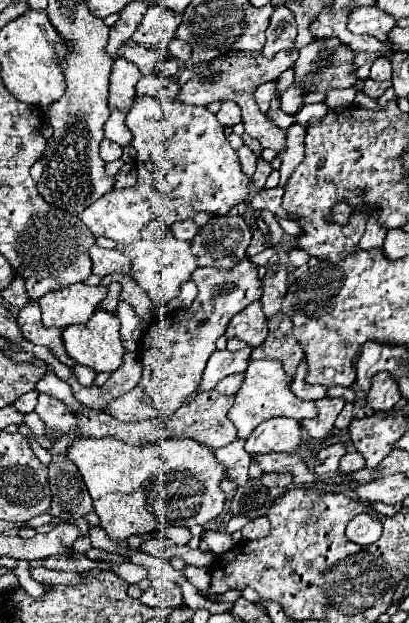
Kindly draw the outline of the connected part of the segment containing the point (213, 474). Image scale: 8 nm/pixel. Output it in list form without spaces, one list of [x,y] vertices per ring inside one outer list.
[[[111,437],[105,439],[77,439],[67,451],[71,461],[79,467],[89,495],[93,499],[93,511],[99,515],[101,527],[113,541],[127,541],[131,535],[143,535],[153,531],[165,531],[169,527],[193,527],[205,525],[215,519],[225,505],[227,495],[221,491],[221,481],[227,477],[227,467],[215,459],[215,451],[195,439],[165,439],[151,447],[129,445]]]

